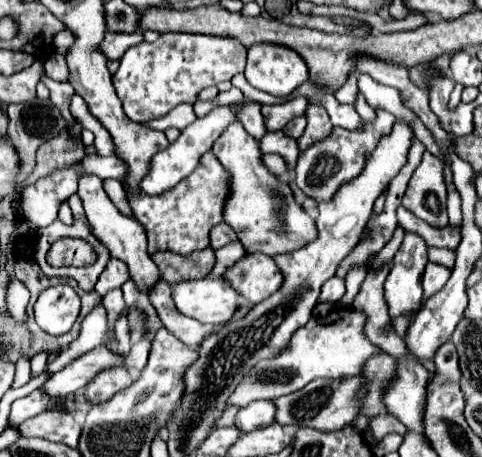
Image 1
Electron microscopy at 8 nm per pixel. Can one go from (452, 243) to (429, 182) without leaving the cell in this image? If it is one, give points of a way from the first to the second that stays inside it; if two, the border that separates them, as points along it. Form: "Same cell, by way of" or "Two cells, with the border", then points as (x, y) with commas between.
Two cells, with the border (423, 222), (429, 223), (430, 225), (432, 225), (432, 227), (444, 228), (449, 226)

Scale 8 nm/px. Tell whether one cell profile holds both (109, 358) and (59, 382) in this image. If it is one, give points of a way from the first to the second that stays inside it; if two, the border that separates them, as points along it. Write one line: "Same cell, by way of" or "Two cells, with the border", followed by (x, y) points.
Same cell, by way of (84, 368)

